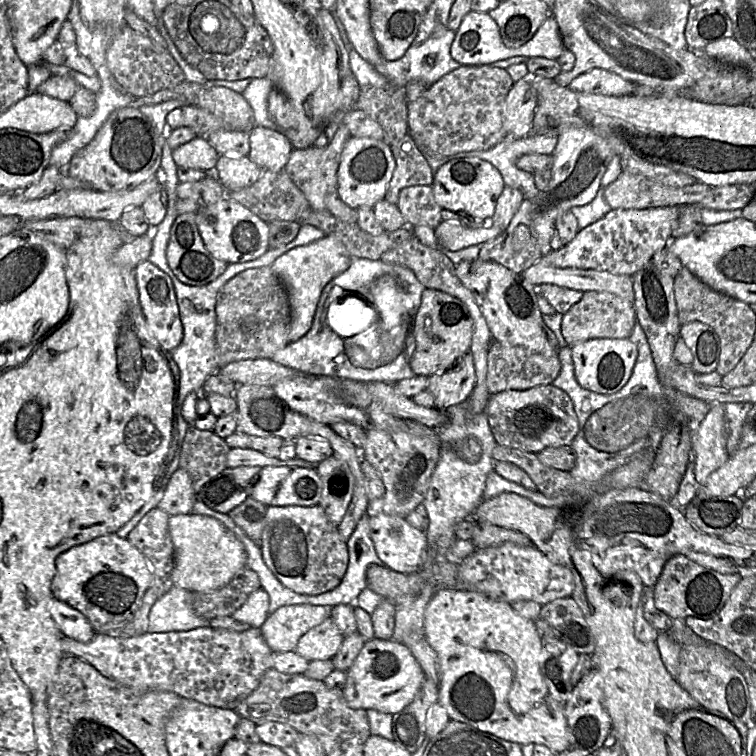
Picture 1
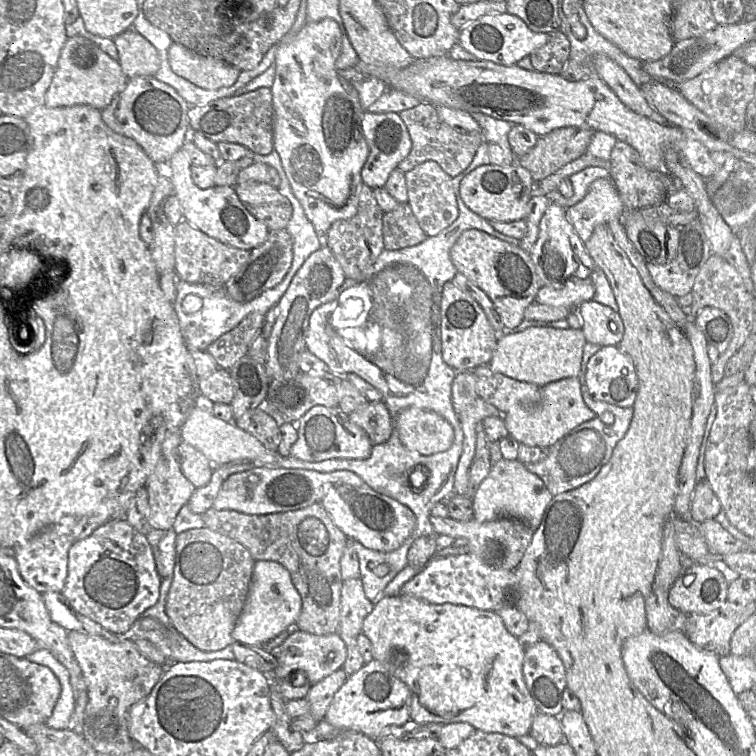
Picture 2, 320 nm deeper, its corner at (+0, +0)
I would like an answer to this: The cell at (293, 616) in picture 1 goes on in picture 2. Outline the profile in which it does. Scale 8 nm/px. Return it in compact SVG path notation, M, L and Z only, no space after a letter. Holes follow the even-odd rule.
M398 593L396 595L383 596L373 604L372 611L363 620L362 632L371 642L373 659L378 660L393 676L407 685L410 692L410 720L416 723L439 724L467 722L476 730L497 732L516 738L529 733L532 720L538 709L524 680L523 662L525 649L519 643L518 638L506 629L496 611L452 603L431 604L419 598Z

